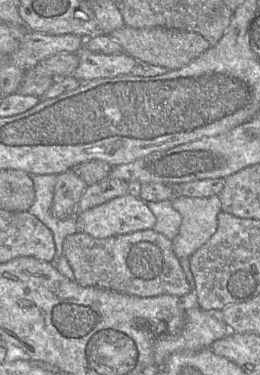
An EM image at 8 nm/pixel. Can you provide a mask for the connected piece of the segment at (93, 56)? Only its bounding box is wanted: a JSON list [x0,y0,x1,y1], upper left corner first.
[73,45,136,82]

